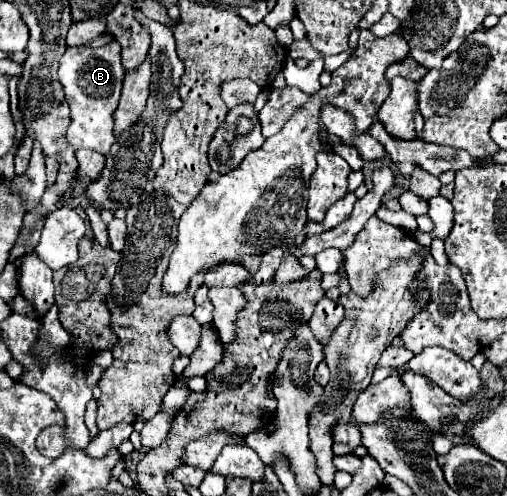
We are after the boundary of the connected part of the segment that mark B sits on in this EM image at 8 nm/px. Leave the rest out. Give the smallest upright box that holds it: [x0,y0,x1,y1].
[59,39,123,155]

